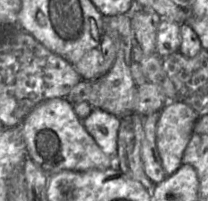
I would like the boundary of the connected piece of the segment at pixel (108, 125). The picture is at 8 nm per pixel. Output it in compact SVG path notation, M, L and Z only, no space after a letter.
M92 109L90 115L82 120L87 132L92 136L101 150L115 165L117 158L117 137L121 118L101 109Z

